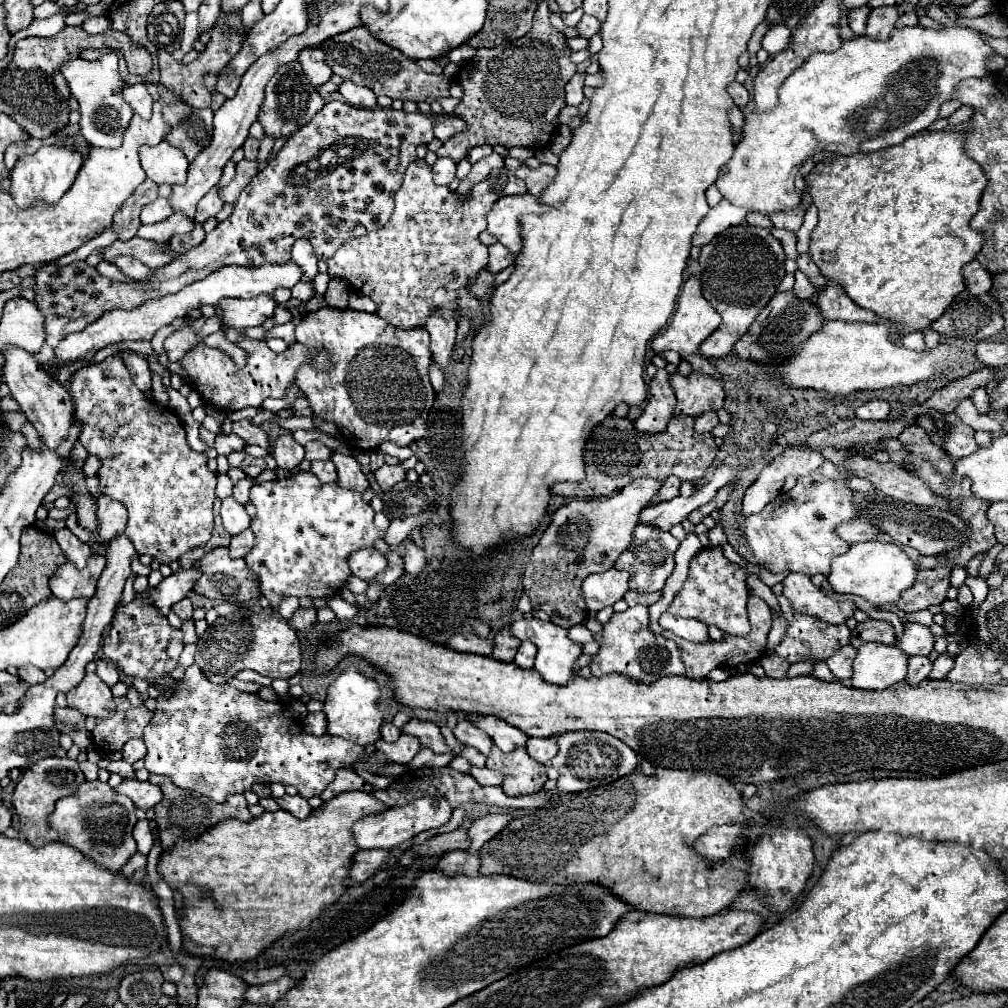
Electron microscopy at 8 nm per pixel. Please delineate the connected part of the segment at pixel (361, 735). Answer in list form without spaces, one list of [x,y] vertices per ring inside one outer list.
[[[349,669],[347,673],[339,675],[327,693],[325,699],[325,717],[327,717],[327,735],[349,739],[361,747],[367,747],[379,739],[379,727],[383,723],[383,715],[375,705],[379,697],[379,685],[373,679],[359,675],[357,671]]]

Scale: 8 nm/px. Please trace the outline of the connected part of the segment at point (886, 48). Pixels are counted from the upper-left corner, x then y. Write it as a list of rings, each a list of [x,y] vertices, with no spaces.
[[[923,25],[893,29],[887,41],[871,41],[867,37],[855,37],[851,41],[843,41],[843,45],[837,51],[831,51],[831,53],[813,53],[799,71],[795,71],[795,73],[791,73],[791,77],[787,77],[787,81],[779,89],[779,101],[777,101],[777,105],[773,109],[769,109],[767,113],[765,111],[747,111],[745,125],[743,125],[743,131],[741,131],[741,139],[735,145],[733,157],[719,169],[719,179],[717,179],[715,185],[717,185],[719,193],[723,195],[723,199],[727,199],[729,203],[733,203],[737,207],[743,207],[743,209],[747,209],[751,213],[773,215],[777,211],[793,209],[801,201],[801,197],[795,193],[795,175],[799,173],[799,167],[803,165],[805,159],[815,157],[821,151],[829,151],[829,153],[837,153],[837,155],[871,153],[871,151],[879,151],[879,149],[885,149],[885,147],[891,147],[891,145],[899,145],[907,137],[911,137],[911,135],[915,135],[919,131],[925,131],[939,117],[941,103],[945,103],[945,101],[949,101],[953,97],[955,85],[961,79],[967,79],[967,77],[985,77],[985,73],[987,73],[985,59],[991,53],[995,53],[995,51],[981,39],[981,35],[975,29],[969,29],[969,27],[949,27],[949,29],[947,27],[937,27],[937,29],[933,29],[933,27],[923,27]]]

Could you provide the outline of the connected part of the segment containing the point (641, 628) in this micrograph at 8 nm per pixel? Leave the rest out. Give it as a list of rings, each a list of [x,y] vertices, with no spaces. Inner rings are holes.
[[[645,605],[629,607],[623,613],[613,613],[613,617],[603,625],[603,643],[599,651],[591,657],[591,673],[603,677],[607,673],[623,673],[635,681],[651,683],[663,675],[683,675],[683,661],[679,649],[673,641],[651,633],[649,611]]]

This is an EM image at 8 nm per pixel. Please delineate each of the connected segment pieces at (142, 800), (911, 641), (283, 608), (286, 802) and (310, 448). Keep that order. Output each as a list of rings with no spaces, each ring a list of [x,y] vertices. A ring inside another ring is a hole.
[[[125,779],[115,791],[121,795],[127,795],[135,803],[135,807],[143,811],[155,807],[163,799],[161,789],[156,785],[151,785],[149,781],[141,783],[137,779]]]
[[[909,623],[903,635],[895,641],[895,645],[901,647],[907,655],[929,655],[933,651],[933,643],[935,637],[929,627],[919,623]]]
[[[284,596],[280,606],[276,611],[285,619],[292,618],[295,611],[299,608],[299,599],[293,596]]]
[[[283,795],[283,797],[279,797],[279,799],[275,799],[277,801],[277,805],[281,807],[281,809],[285,809],[285,811],[289,811],[291,815],[295,815],[297,819],[305,819],[309,813],[311,813],[311,807],[309,807],[309,803],[307,803],[307,799],[303,799],[303,797],[299,797],[299,795]]]
[[[311,441],[305,445],[305,459],[307,461],[317,461],[317,459],[329,459],[331,457],[331,449],[327,449],[325,445],[321,445],[319,441]]]

